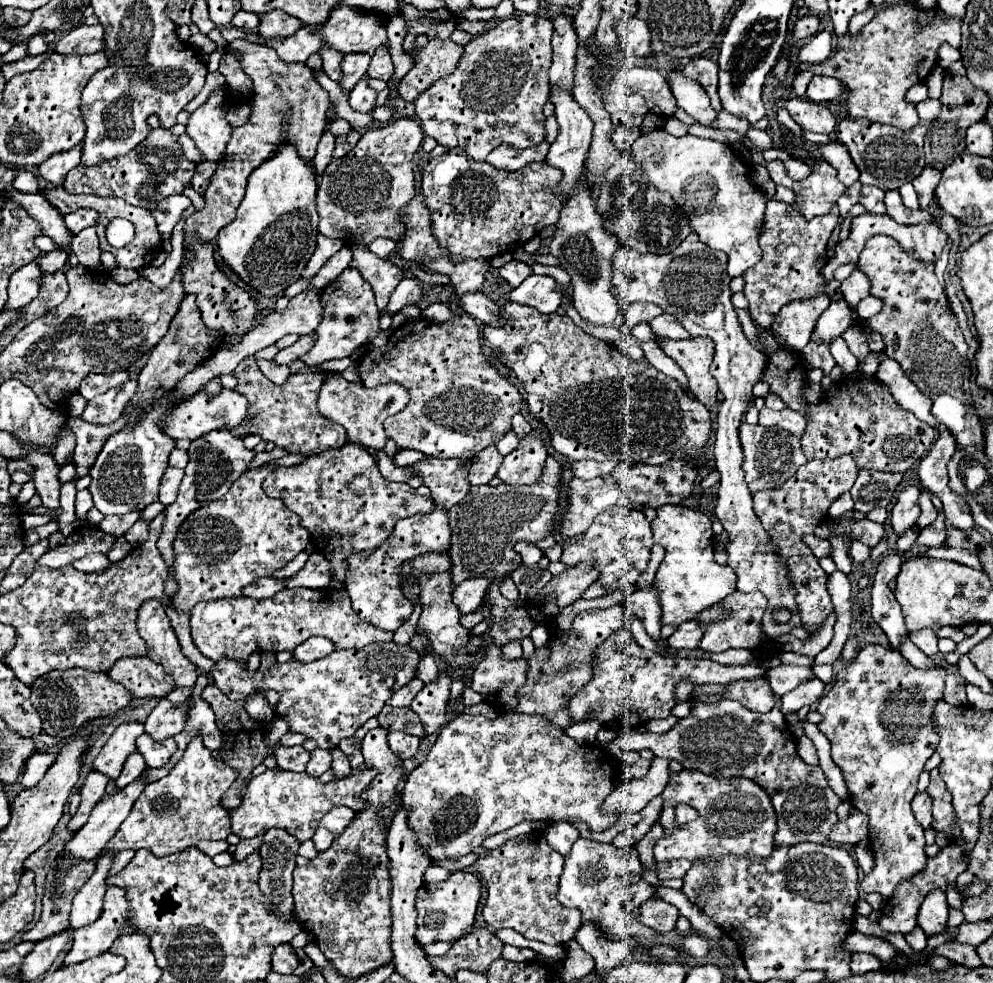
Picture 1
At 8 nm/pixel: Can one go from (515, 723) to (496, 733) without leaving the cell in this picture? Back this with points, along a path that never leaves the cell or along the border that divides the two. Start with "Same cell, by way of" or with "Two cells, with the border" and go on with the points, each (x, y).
Same cell, by way of (507, 730)

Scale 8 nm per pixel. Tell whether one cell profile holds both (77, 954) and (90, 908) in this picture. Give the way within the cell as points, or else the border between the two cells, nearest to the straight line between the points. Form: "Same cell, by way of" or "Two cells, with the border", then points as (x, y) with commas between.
Two cells, with the border (72, 931), (87, 927), (88, 925), (94, 923), (94, 921), (96, 921), (98, 917), (100, 917), (100, 915), (102, 914), (103, 900), (105, 895)

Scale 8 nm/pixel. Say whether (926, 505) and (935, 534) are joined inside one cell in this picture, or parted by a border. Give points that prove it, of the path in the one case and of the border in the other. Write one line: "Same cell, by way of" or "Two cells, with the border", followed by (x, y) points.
Two cells, with the border (918, 532), (932, 525), (937, 519), (938, 512), (932, 503), (931, 496)

